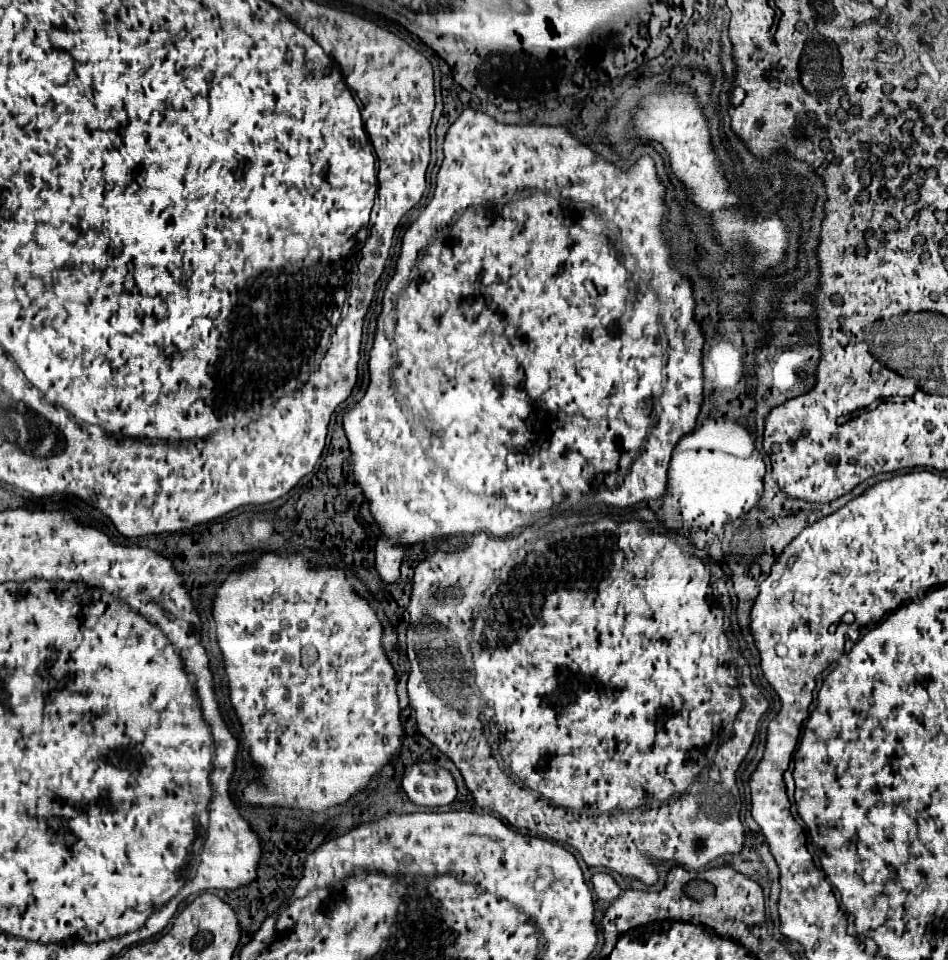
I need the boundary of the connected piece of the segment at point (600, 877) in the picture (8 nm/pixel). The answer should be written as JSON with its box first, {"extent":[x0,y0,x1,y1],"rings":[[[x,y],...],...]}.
{"extent":[592,873,620,901],"rings":[[[596,873],[596,875],[592,875],[592,887],[594,887],[596,895],[602,901],[614,901],[616,895],[620,895],[618,883],[608,873]]]}

